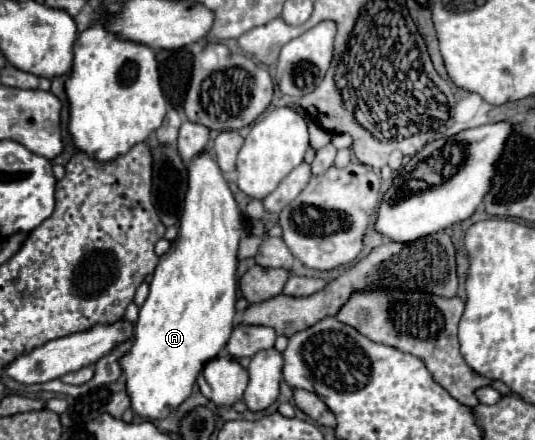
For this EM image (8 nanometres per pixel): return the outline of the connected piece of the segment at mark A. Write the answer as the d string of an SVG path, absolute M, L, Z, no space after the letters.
M210 152L198 154L188 168L188 192L184 200L184 212L180 218L178 238L172 248L160 258L154 278L150 282L148 298L140 306L138 320L134 324L132 348L118 362L126 378L126 392L130 408L140 418L162 420L174 408L178 408L192 392L192 386L202 372L204 364L214 360L226 346L234 330L234 302L236 302L236 250L240 240L242 218L236 200L222 176L214 156Z

